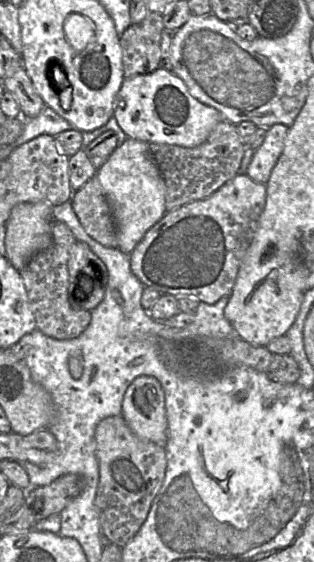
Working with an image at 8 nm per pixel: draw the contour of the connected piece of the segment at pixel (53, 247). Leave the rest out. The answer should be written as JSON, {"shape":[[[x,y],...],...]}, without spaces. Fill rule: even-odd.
{"shape":[[[54,221],[51,230],[51,245],[35,254],[20,275],[27,292],[30,308],[35,316],[37,329],[50,338],[68,340],[78,337],[85,331],[91,321],[91,312],[72,308],[68,299],[67,264],[70,250],[77,240],[70,228],[63,222]]]}

